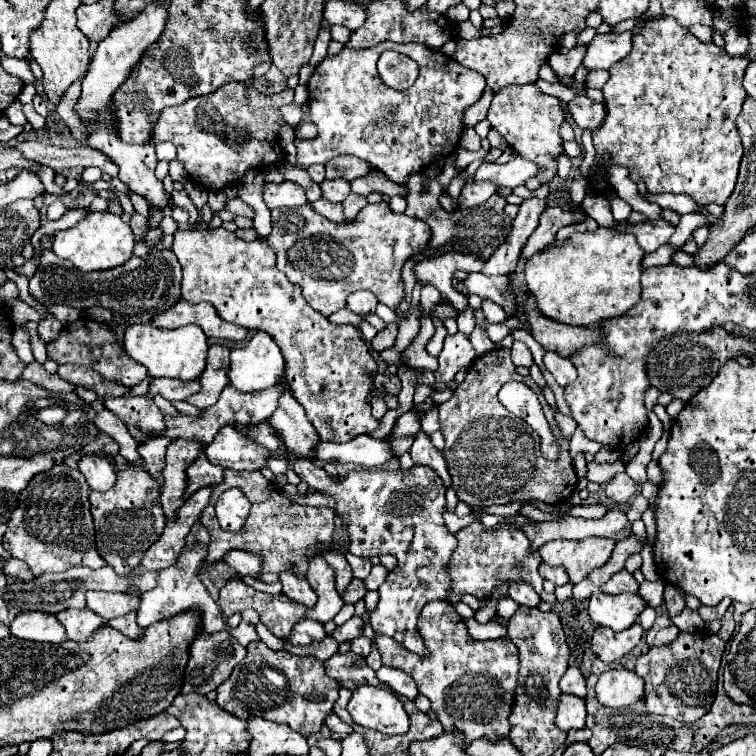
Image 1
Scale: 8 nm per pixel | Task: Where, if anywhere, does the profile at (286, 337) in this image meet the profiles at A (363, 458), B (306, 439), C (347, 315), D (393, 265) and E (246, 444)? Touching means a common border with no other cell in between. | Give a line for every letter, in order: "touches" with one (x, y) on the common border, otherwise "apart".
A: touches (343, 442)
B: touches (304, 412)
C: touches (341, 324)
D: touches (291, 282)
E: apart

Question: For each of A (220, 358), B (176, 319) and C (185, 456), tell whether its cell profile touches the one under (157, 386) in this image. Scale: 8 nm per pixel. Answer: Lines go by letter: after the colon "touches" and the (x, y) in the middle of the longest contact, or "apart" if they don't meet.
A: touches (196, 391)
B: apart
C: apart

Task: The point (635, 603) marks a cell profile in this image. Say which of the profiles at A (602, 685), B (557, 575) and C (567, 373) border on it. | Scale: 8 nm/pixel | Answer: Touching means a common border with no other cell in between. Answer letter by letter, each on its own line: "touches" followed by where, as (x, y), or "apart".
A: apart
B: apart
C: apart

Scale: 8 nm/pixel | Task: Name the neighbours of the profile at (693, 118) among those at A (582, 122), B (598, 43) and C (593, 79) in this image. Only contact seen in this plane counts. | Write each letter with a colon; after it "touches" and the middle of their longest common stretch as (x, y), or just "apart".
A: touches (604, 117)
B: touches (626, 55)
C: touches (607, 80)

